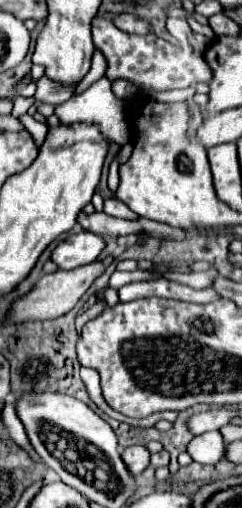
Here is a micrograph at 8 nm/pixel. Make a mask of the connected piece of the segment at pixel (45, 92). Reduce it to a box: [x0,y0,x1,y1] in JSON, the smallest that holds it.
[35,77,77,105]

